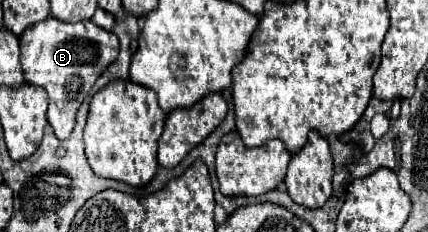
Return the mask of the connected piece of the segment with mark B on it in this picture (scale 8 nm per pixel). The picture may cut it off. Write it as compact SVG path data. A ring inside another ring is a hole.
M55 17L41 21L21 35L21 67L29 85L43 87L49 95L47 119L59 139L67 139L75 127L75 115L97 77L117 59L119 39L91 21L63 23Z

